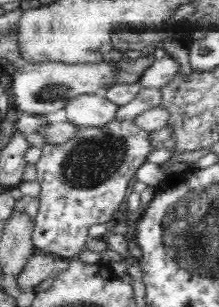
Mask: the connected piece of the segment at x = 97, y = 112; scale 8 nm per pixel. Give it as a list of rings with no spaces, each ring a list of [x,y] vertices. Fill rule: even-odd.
[[[104,93],[83,95],[69,100],[64,108],[67,121],[77,127],[101,127],[115,120],[119,106],[107,101]]]

